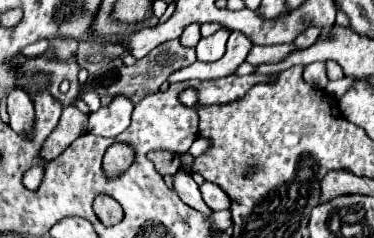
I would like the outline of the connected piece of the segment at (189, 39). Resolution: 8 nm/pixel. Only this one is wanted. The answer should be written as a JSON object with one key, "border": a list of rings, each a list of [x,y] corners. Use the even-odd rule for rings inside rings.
{"border":[[[189,24],[189,26],[183,30],[179,42],[181,42],[183,46],[195,46],[195,44],[199,42],[199,38],[201,38],[199,28],[201,28],[201,24]]]}

